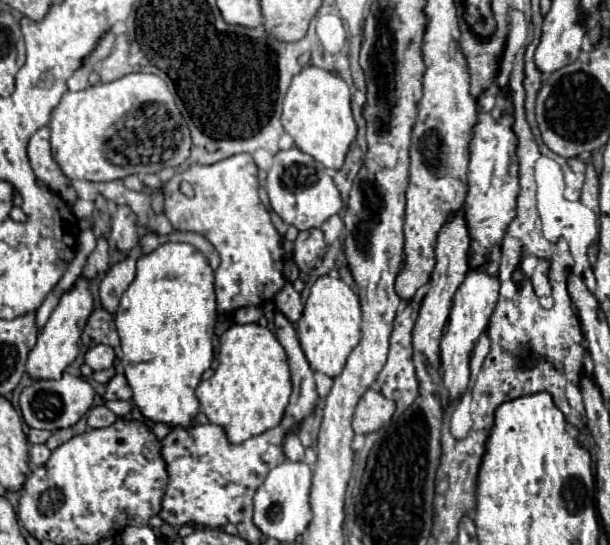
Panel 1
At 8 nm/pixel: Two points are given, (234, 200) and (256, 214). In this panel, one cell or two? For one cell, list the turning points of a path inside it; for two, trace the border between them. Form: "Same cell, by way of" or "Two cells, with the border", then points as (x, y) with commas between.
Same cell, by way of (253, 212)

